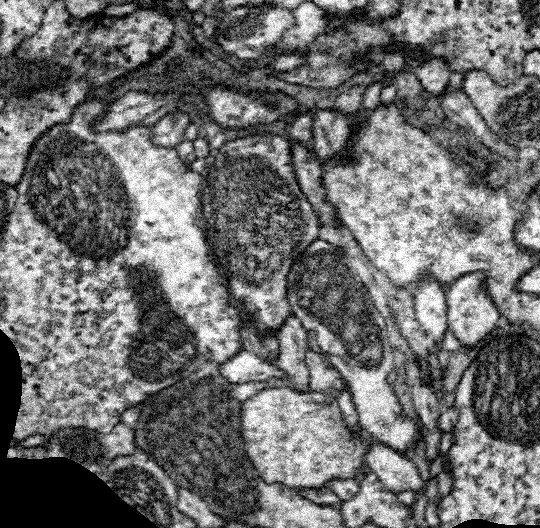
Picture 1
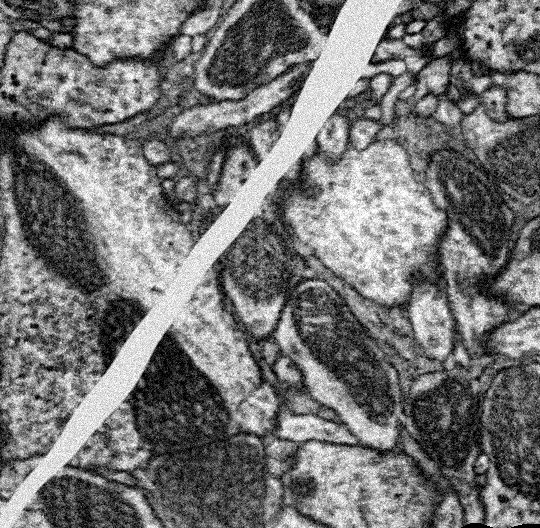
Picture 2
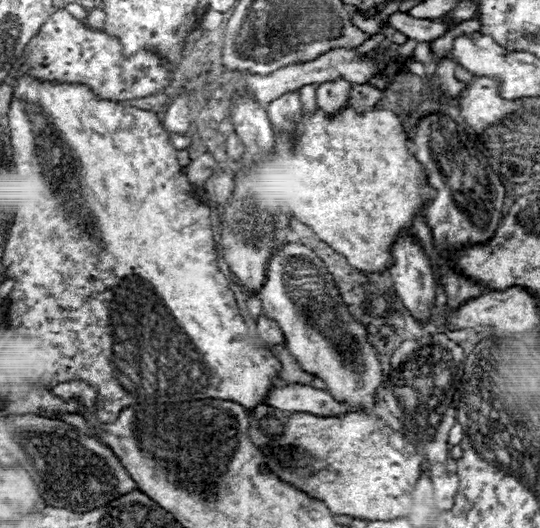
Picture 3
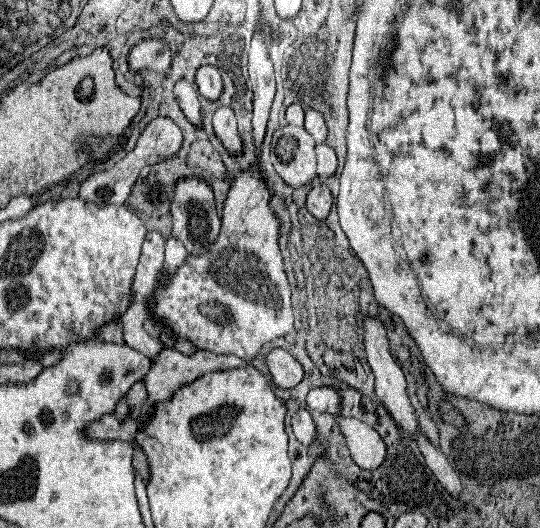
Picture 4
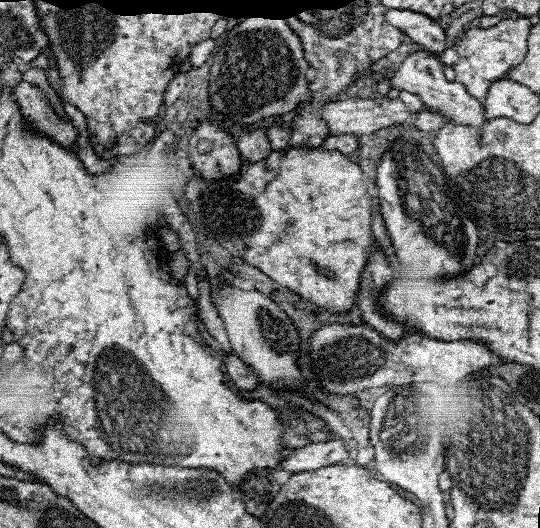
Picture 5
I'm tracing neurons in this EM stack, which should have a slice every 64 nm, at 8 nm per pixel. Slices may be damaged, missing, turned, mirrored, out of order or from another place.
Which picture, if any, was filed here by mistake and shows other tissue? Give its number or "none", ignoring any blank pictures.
4

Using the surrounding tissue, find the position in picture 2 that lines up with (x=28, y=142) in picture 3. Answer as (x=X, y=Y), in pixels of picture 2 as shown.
(x=8, y=176)

